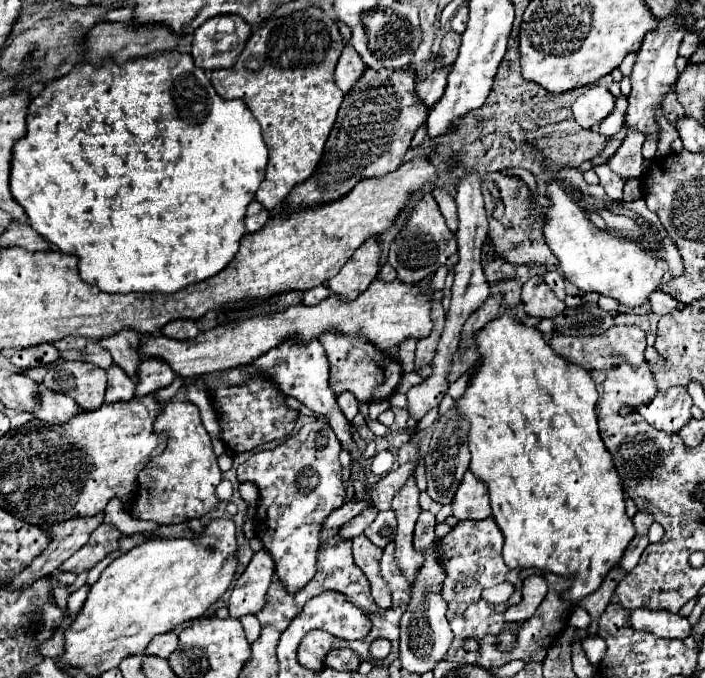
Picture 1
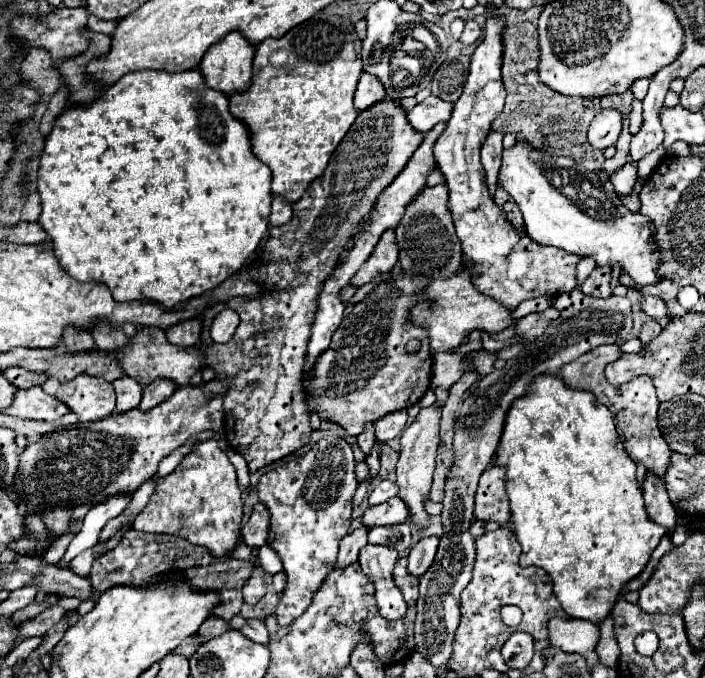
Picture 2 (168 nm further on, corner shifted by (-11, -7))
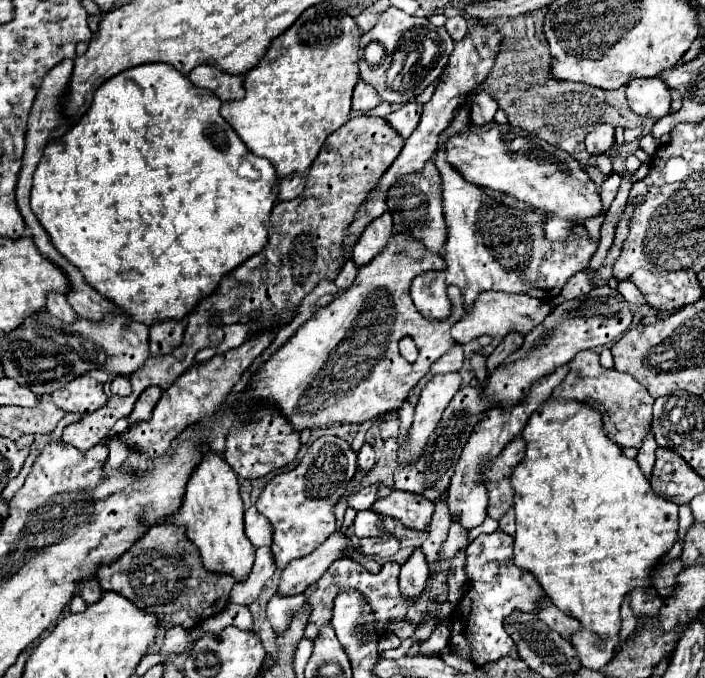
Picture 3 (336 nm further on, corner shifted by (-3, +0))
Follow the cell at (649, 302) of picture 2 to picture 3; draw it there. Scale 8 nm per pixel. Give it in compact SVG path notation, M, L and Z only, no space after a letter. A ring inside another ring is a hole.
M626 279L618 283L618 291L622 293L622 297L628 303L644 303L644 295L640 293L640 289L636 289L636 285L630 283L630 281L626 281Z

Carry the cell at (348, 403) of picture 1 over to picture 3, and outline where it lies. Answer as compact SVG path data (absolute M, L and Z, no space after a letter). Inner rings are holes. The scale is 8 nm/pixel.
M364 445L360 449L360 453L358 453L358 465L360 465L360 469L362 471L370 471L374 467L374 463L376 463L376 459L374 459L372 445Z

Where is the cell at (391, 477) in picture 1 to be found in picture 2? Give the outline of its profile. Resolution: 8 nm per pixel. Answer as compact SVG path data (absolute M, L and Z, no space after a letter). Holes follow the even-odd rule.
M382 480L382 482L370 492L368 502L370 502L370 506L374 506L374 504L388 502L388 500L394 498L394 496L398 496L398 486L396 486L394 482L390 482L390 480Z

